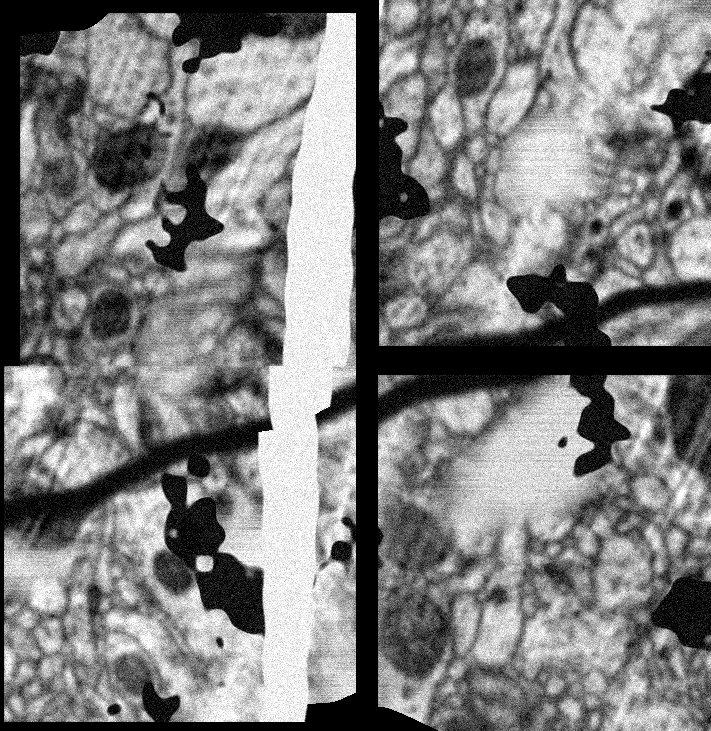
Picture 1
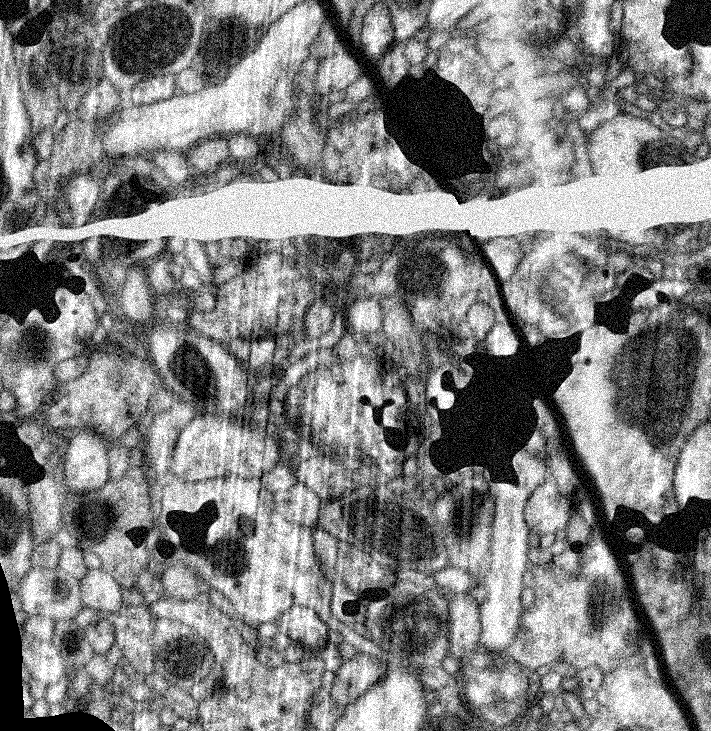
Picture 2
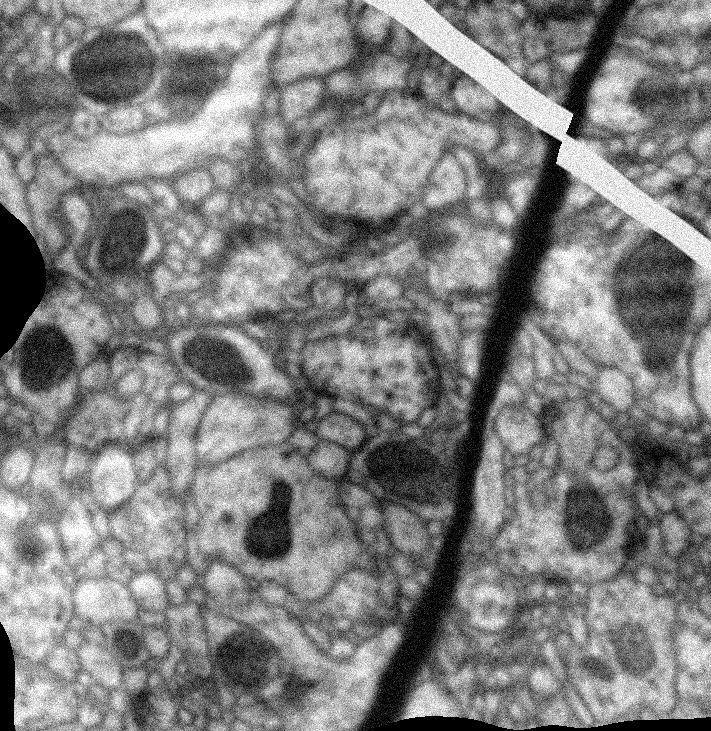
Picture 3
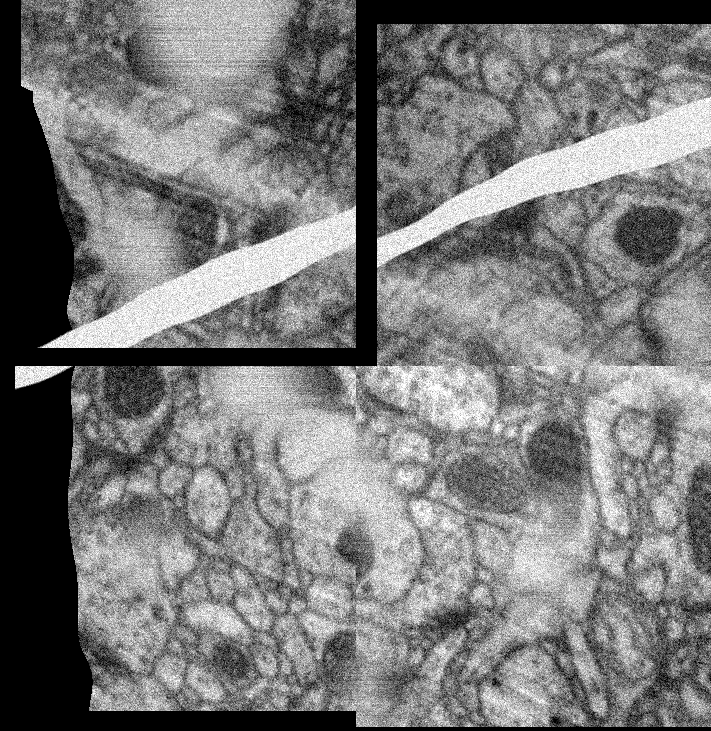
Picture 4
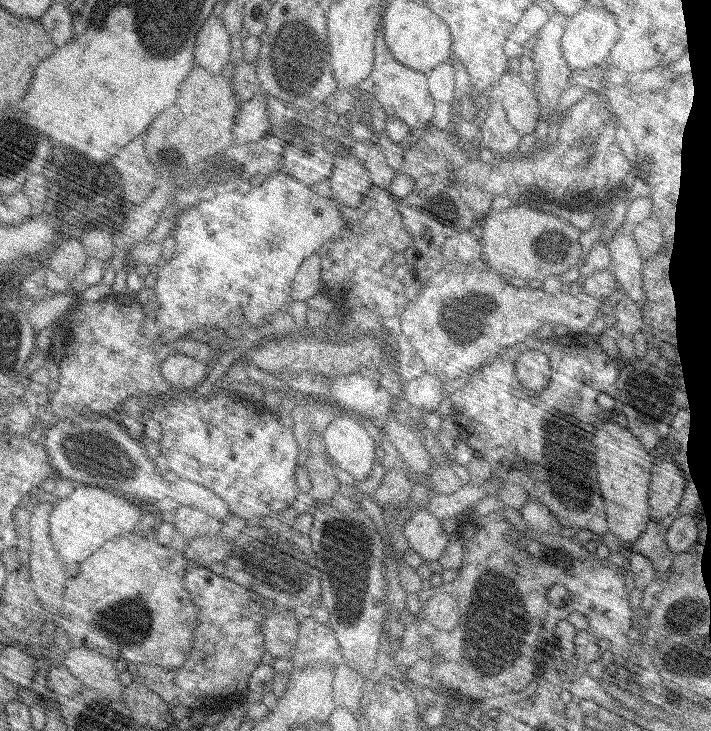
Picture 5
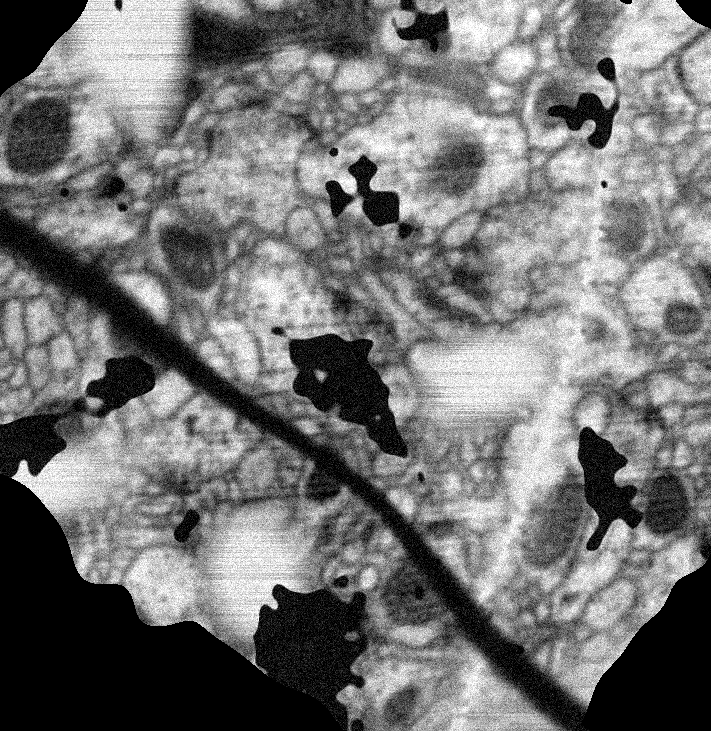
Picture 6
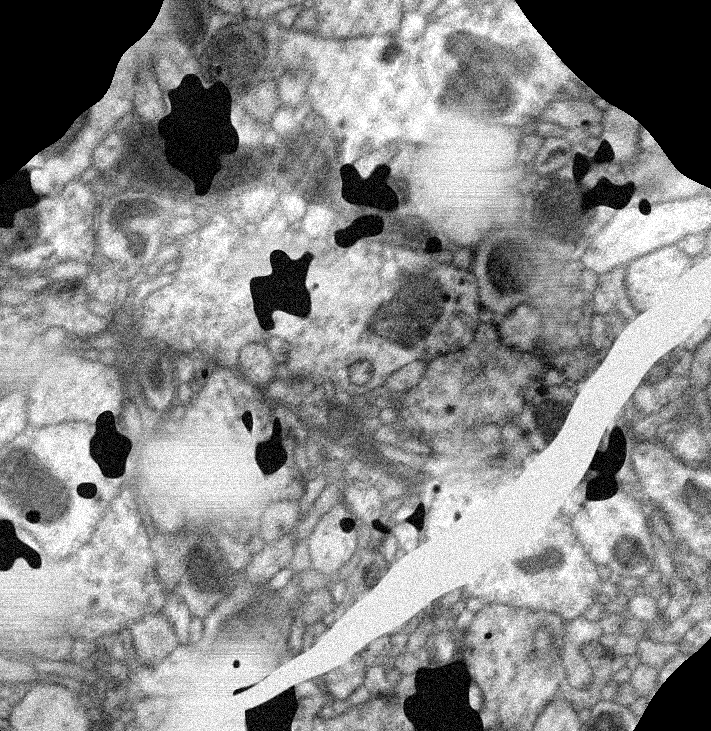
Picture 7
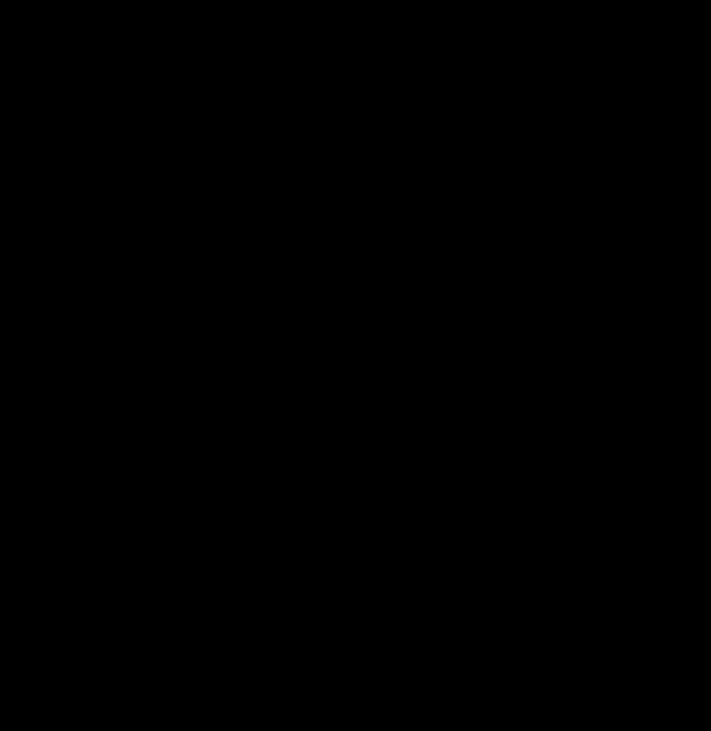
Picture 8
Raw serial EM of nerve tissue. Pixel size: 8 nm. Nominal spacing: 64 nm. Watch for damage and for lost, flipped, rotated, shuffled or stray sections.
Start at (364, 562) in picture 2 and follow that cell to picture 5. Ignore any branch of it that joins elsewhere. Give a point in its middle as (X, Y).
(282, 633)

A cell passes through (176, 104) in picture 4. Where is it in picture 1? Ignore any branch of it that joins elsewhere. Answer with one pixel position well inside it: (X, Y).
(143, 205)

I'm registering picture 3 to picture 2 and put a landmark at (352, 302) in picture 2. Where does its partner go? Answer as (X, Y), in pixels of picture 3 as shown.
(365, 275)

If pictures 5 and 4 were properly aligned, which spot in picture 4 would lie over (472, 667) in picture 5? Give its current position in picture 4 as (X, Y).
(698, 576)

